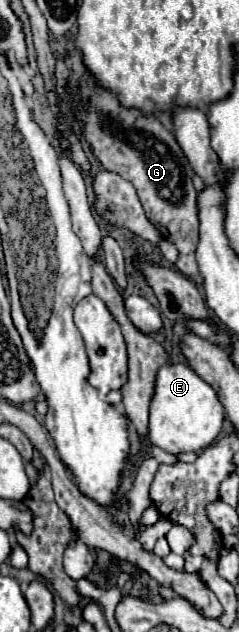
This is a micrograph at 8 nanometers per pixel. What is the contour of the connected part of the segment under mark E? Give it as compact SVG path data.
M183 363L163 365L157 373L155 395L149 413L149 441L167 453L201 451L211 445L223 427L223 405L213 387Z

